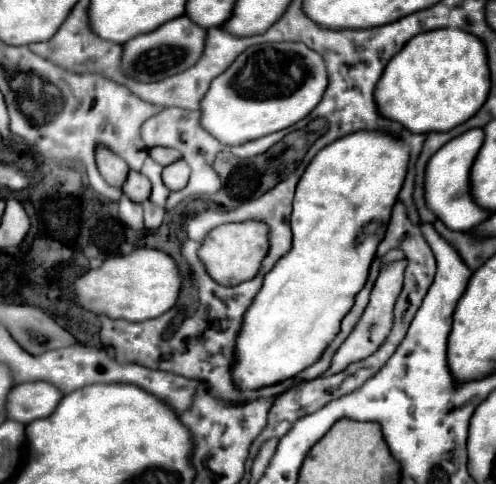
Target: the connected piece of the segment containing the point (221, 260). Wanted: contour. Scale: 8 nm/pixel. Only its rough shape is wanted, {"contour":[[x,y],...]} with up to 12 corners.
{"contour":[[262,222],[224,224],[198,258],[220,286],[256,276],[268,252]]}

